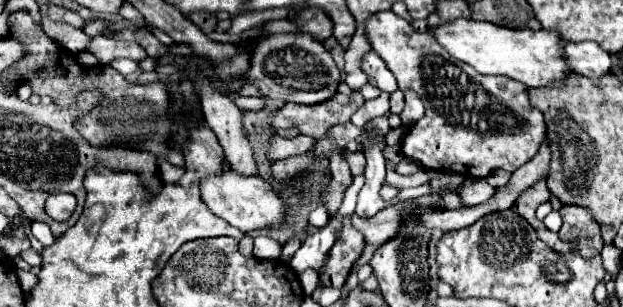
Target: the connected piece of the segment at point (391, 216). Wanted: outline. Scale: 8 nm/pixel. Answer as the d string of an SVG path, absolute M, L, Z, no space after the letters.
M396 204L396 206L390 206L390 208L384 208L380 214L372 216L372 218L356 218L352 214L350 222L356 230L360 230L364 234L364 240L366 244L374 244L374 246L380 246L382 242L390 240L398 226L400 226L400 220L408 214L408 210L404 210L402 204Z

